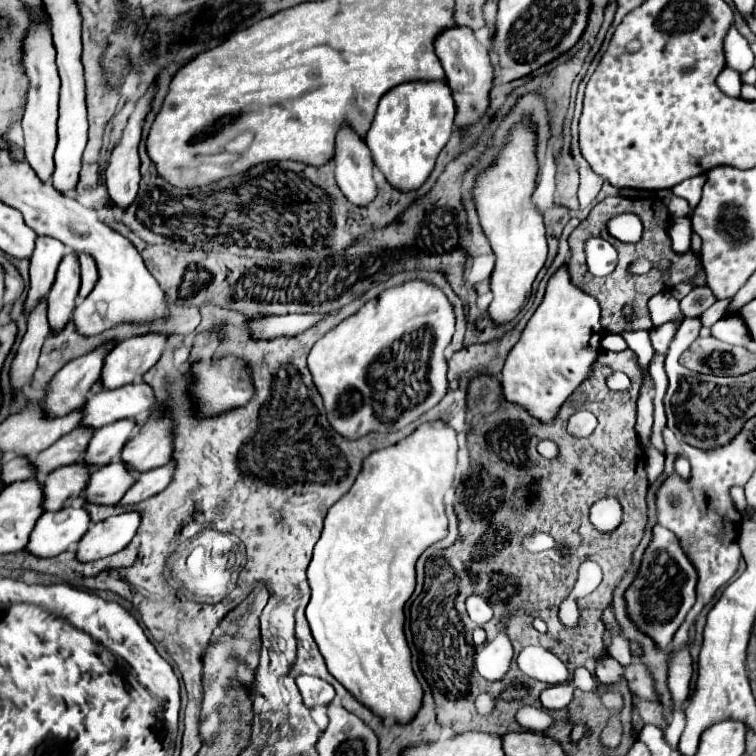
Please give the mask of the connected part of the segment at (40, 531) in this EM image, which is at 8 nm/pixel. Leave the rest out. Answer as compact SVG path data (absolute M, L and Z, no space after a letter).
M65 507L61 511L43 513L31 533L31 539L27 543L27 551L31 551L37 557L55 557L63 551L73 551L77 547L79 539L87 533L89 521L91 521L91 517L85 507Z

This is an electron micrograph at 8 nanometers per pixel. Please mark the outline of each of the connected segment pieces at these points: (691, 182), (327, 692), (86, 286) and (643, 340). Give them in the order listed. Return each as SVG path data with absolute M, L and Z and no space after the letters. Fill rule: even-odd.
M697 175L691 179L685 179L683 183L677 183L675 187L671 187L671 193L675 197L683 197L691 203L691 207L697 207L699 199L701 199L701 189L705 185L705 175Z
M309 675L299 677L299 691L307 707L315 707L315 705L327 707L335 699L335 689L329 683Z
M83 257L83 265L81 265L81 289L77 295L77 305L89 295L89 291L93 289L97 279L97 271L95 271L95 263L89 257Z
M623 331L621 337L625 339L625 343L629 345L631 351L635 351L637 359L639 359L639 365L645 369L647 373L647 367L649 367L649 361L653 359L655 355L655 349L651 345L651 339L649 339L649 331Z

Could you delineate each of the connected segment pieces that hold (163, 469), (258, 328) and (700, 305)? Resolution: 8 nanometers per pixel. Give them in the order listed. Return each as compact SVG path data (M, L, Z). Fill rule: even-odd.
M171 459L169 463L165 463L161 467L139 473L131 491L127 491L127 495L121 499L121 505L139 503L139 501L163 491L173 481L173 473L175 473L175 459Z
M271 315L265 319L257 319L251 325L251 335L255 339L273 339L277 335L297 335L305 331L311 323L319 321L317 315Z
M695 287L687 297L679 301L680 309L685 317L697 317L705 313L715 303L715 295L709 287Z

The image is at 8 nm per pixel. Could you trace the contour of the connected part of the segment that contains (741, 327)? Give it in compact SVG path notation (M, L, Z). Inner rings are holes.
M729 315L729 317L723 317L721 321L717 321L711 327L711 333L719 341L725 341L725 343L731 343L731 345L747 345L747 343L753 341L747 325L737 315Z

